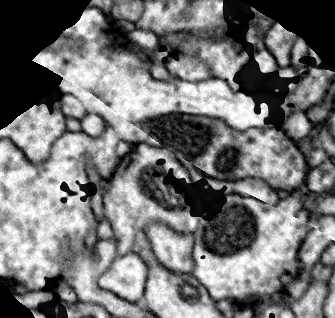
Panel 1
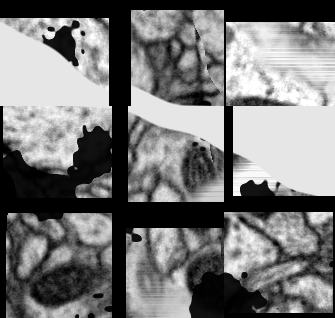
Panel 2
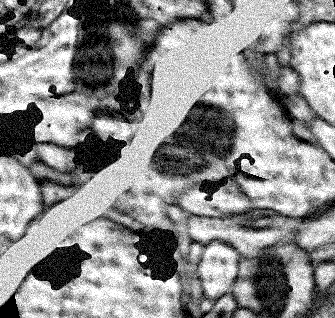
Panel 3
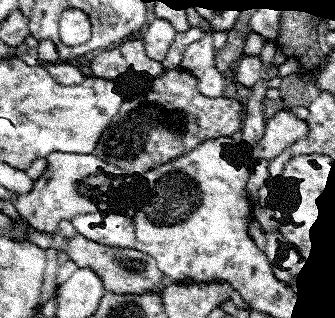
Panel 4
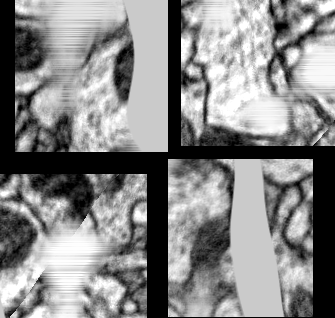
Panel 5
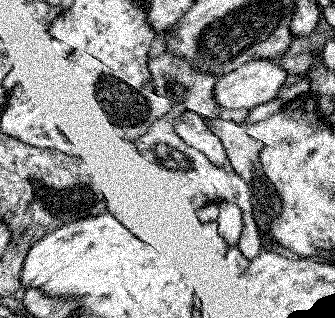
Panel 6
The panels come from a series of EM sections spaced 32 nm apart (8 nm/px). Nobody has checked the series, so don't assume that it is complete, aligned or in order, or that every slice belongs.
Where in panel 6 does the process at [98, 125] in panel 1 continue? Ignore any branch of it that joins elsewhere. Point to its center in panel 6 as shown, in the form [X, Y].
[230, 222]

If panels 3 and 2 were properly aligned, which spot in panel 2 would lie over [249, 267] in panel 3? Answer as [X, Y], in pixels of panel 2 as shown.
[89, 256]

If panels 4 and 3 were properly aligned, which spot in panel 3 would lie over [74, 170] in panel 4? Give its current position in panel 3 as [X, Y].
[127, 131]

